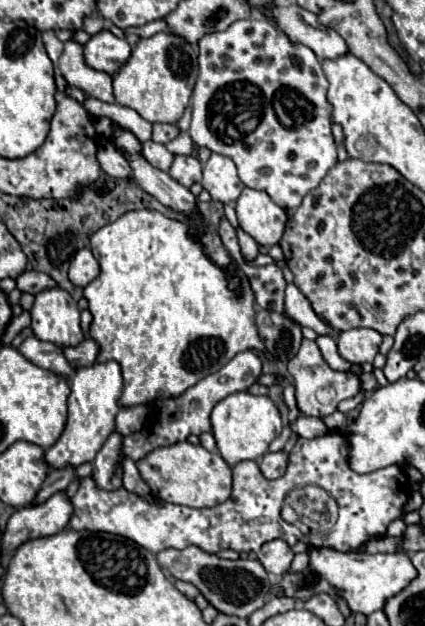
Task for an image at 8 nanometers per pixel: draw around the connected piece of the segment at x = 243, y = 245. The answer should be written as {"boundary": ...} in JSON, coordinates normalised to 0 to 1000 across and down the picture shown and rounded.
{"boundary":[[[560,363],[560,385],[565,385],[565,401],[569,401],[569,411],[579,417],[598,417],[607,411],[607,388],[579,375],[565,363]]]}

